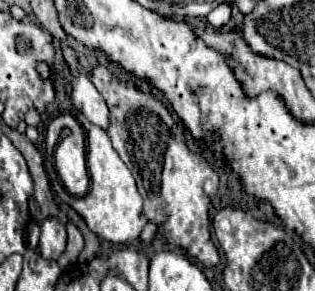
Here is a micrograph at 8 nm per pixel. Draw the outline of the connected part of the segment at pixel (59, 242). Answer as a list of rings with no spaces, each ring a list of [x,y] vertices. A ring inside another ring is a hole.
[[[48,217],[40,229],[42,229],[42,237],[38,247],[42,257],[56,261],[66,247],[66,237],[68,237],[66,227],[58,217]]]

